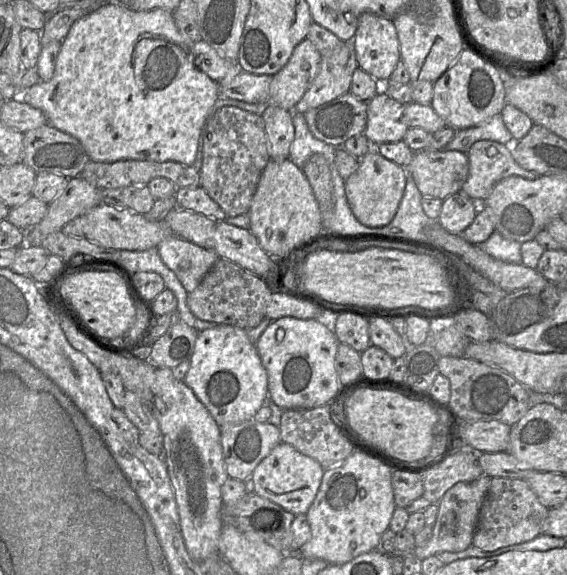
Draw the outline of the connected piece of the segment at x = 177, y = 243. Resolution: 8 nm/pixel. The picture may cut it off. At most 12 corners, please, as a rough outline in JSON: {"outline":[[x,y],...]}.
{"outline":[[174,234],[157,250],[188,293],[220,258]]}

